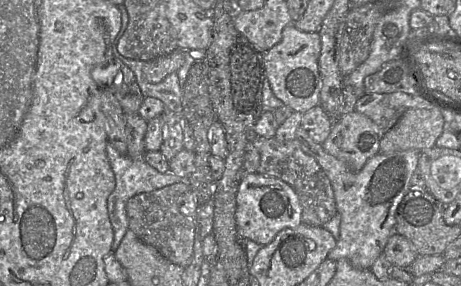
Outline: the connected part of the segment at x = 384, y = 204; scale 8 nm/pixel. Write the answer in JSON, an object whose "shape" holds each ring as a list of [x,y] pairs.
{"shape":[[[302,126],[296,131],[296,139],[329,178],[337,212],[341,216],[340,236],[327,258],[336,262],[345,258],[357,269],[370,269],[383,253],[389,237],[394,232],[397,208],[410,189],[411,177],[418,168],[420,151],[378,153],[371,157],[360,171],[353,172],[343,161],[327,153],[322,144],[315,142]]]}

